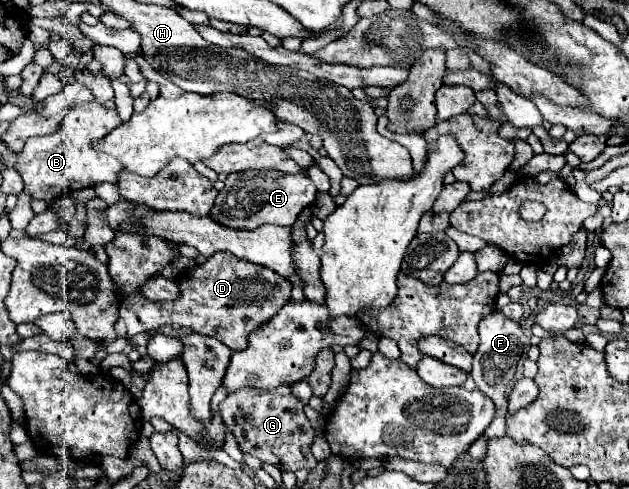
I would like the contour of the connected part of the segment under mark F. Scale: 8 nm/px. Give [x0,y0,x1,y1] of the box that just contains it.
[468,310,524,460]

